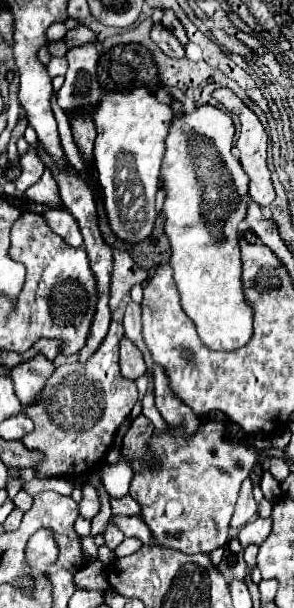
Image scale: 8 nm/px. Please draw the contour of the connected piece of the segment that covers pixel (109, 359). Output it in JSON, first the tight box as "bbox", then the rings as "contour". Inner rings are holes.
{"bbox":[22,320,138,478],"contour":[[[112,320],[108,336],[96,354],[86,364],[82,364],[80,370],[72,370],[72,364],[58,366],[46,382],[46,388],[42,390],[36,404],[26,408],[26,414],[34,422],[34,432],[26,434],[22,442],[28,448],[38,448],[46,454],[42,464],[36,468],[38,478],[86,476],[112,446],[118,426],[138,400],[136,382],[120,374],[118,342],[122,338],[122,324]]]}

